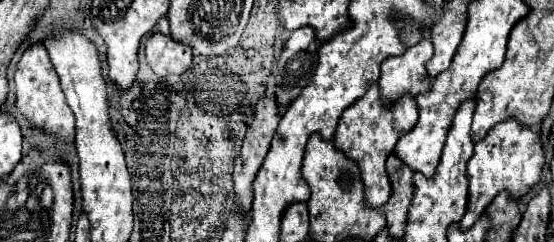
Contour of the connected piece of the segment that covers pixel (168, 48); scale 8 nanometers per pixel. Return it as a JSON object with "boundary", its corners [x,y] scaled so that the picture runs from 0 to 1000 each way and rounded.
{"boundary":[[[280,128],[262,169],[262,227],[273,285],[287,318],[301,310],[327,310],[345,269],[345,194],[316,169],[309,145],[294,145]]]}

